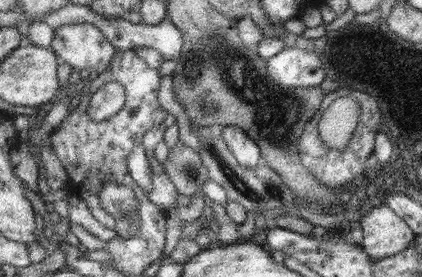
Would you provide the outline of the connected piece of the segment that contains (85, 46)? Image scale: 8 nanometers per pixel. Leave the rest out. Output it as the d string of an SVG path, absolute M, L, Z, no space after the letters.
M88 22L64 24L53 30L50 47L56 58L76 70L102 72L108 68L116 48L104 35Z

